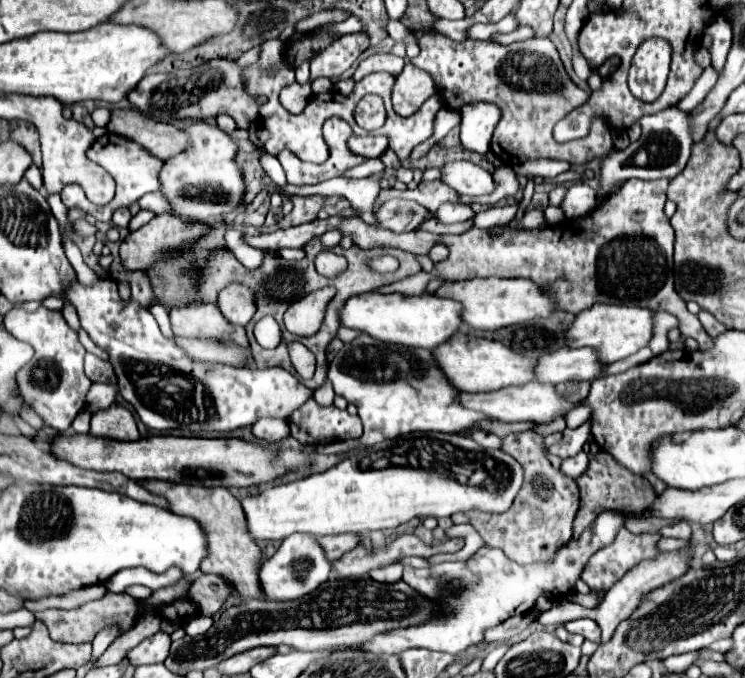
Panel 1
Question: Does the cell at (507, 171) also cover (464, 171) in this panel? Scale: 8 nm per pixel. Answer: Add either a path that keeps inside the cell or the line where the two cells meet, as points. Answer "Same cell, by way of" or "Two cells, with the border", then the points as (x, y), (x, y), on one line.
Two cells, with the border (456, 193), (470, 197), (493, 194), (497, 189), (497, 183), (492, 176), (493, 174)

